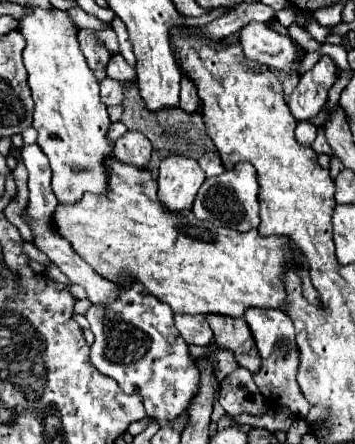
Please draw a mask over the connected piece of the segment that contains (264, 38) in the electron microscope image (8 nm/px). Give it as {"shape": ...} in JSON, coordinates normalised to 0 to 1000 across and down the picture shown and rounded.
{"shape":[[[699,52],[676,70],[676,101],[699,133],[800,164],[845,164],[856,110],[823,83],[789,79],[744,52]]]}

